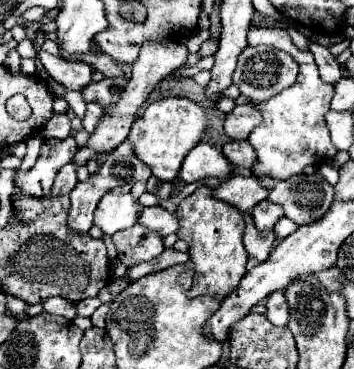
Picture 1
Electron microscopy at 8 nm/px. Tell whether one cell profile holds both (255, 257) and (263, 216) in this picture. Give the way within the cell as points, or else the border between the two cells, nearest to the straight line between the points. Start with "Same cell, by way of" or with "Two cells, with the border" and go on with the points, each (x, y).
Two cells, with the border (251, 211), (254, 224), (256, 225), (256, 228), (258, 228), (258, 230), (273, 230)

